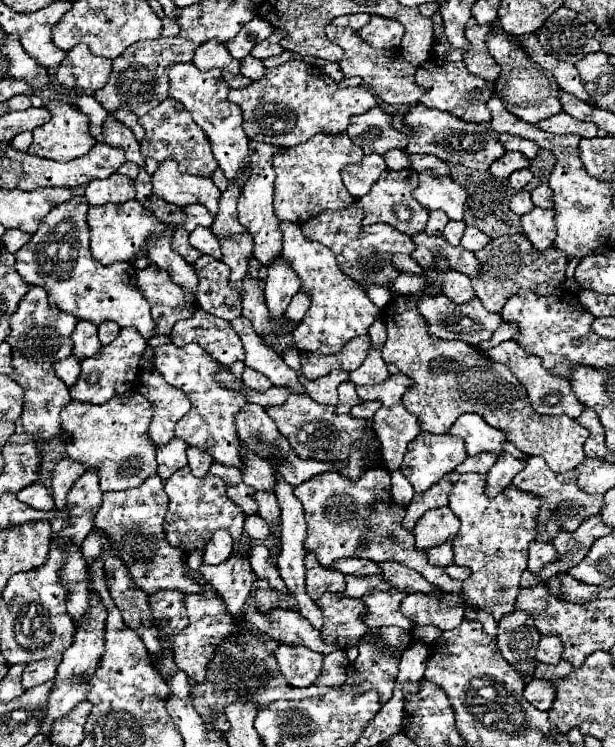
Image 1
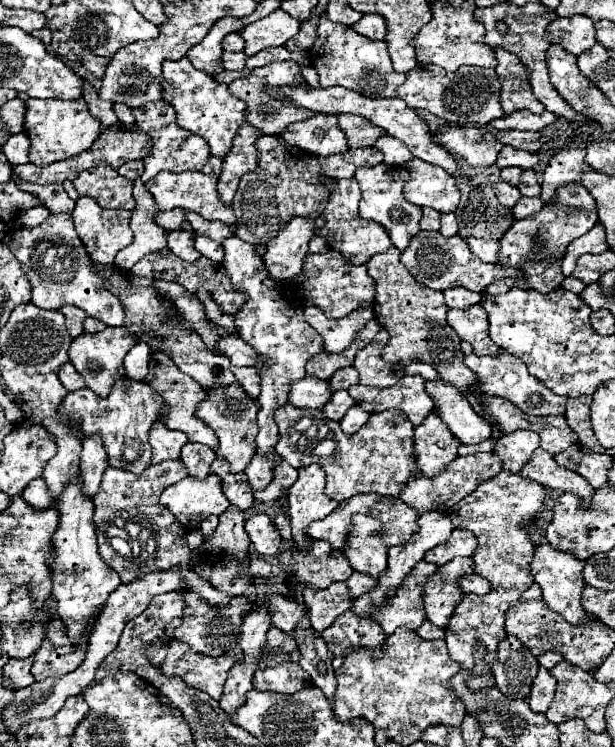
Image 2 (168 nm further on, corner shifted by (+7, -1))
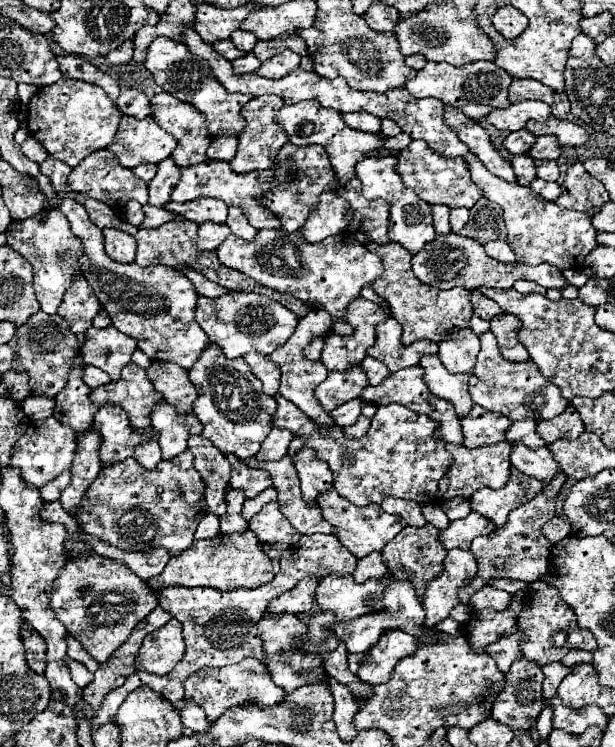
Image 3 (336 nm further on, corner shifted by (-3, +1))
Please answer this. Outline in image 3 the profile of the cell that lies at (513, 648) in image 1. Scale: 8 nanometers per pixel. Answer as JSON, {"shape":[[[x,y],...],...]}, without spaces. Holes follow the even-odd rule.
{"shape":[[[520,659],[506,673],[506,687],[494,701],[492,719],[496,719],[502,725],[508,725],[512,731],[528,731],[528,729],[532,729],[536,725],[536,719],[538,719],[542,709],[544,709],[542,669],[534,661]]]}

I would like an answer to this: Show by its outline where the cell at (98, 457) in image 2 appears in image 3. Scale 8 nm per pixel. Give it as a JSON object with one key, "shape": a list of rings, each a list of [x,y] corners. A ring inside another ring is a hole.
{"shape":[[[104,405],[94,415],[94,427],[102,435],[100,457],[104,465],[114,465],[120,459],[128,459],[134,453],[134,447],[146,439],[156,437],[156,429],[134,429],[128,415],[118,405]]]}

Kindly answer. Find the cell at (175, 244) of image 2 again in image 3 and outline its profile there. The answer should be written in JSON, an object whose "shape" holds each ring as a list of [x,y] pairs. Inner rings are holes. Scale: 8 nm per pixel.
{"shape":[[[202,223],[198,227],[198,241],[196,245],[204,251],[218,249],[218,245],[230,235],[226,223]]]}

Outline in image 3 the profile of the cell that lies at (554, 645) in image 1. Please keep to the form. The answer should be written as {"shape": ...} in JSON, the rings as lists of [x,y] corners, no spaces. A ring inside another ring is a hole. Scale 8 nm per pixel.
{"shape":[[[570,649],[564,655],[562,663],[568,665],[568,667],[574,667],[576,663],[592,663],[592,653],[590,651],[580,651],[580,649]]]}

